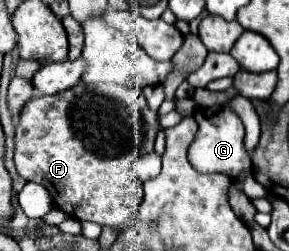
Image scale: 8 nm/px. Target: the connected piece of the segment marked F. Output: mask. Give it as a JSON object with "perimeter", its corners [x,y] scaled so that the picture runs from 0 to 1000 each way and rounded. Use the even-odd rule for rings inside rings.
{"perimeter":[[[270,331],[201,378],[111,386],[69,442],[55,482],[55,673],[83,721],[152,737],[180,809],[228,857],[270,880],[325,880],[381,904],[401,928],[471,888],[471,849],[491,809],[491,729],[464,697],[471,633],[533,602],[533,562],[554,522],[547,450],[526,442],[484,355],[394,347],[374,331]]]}

